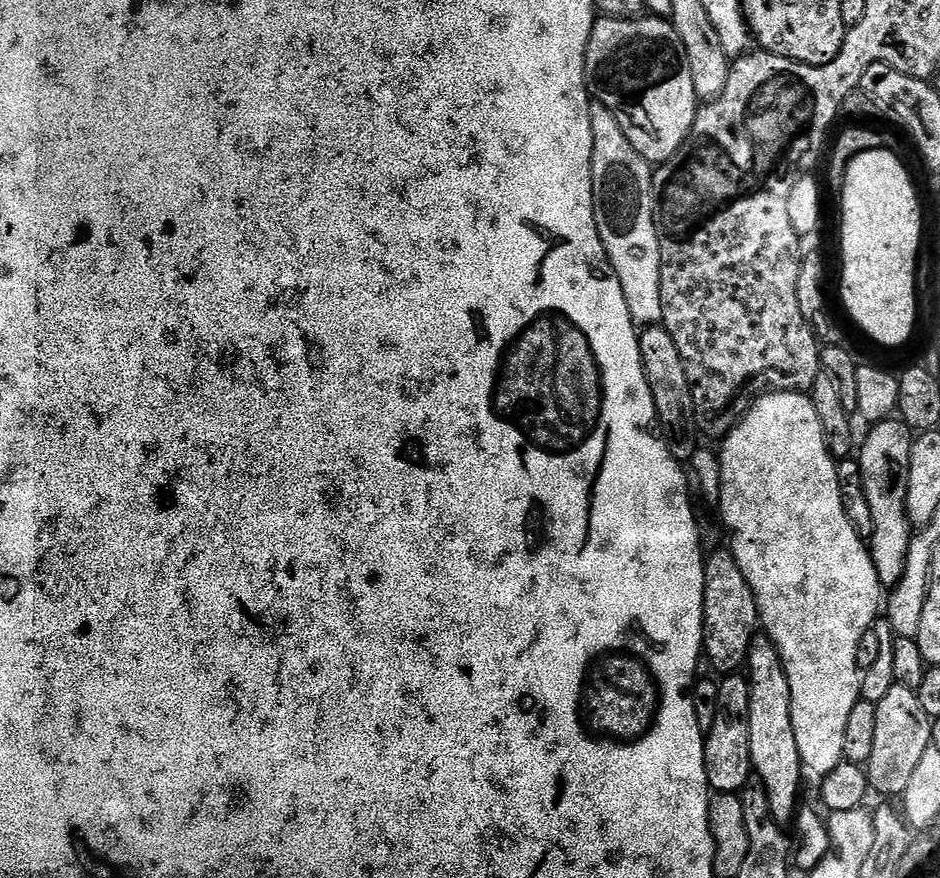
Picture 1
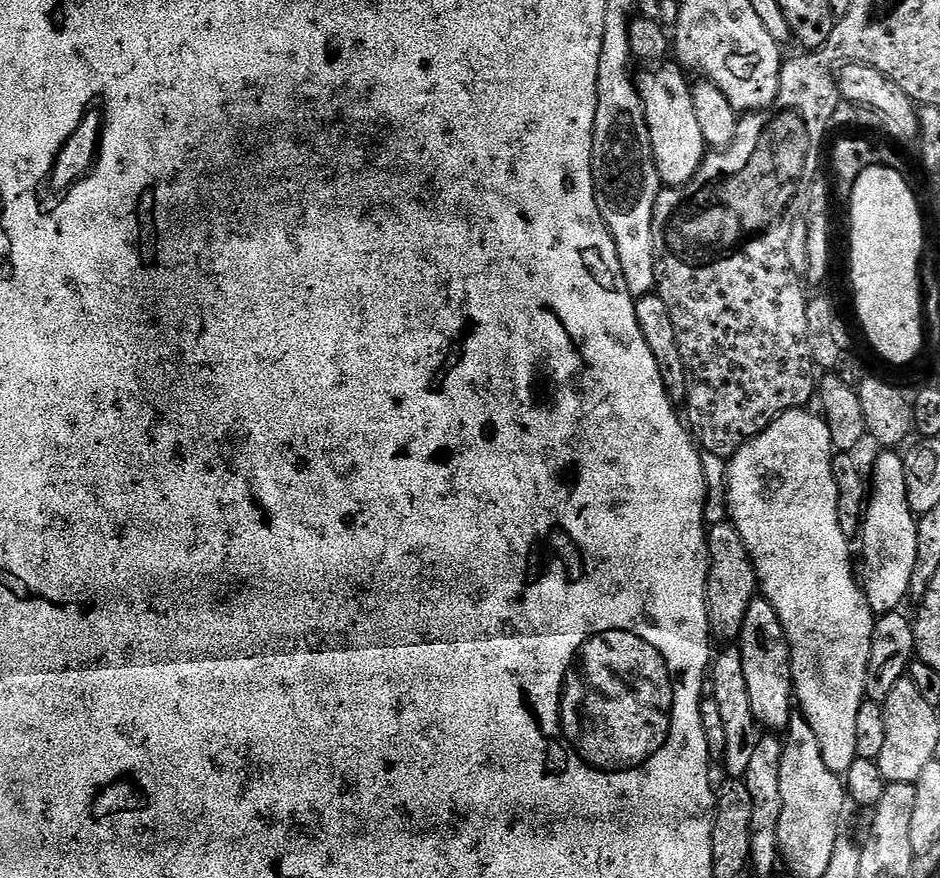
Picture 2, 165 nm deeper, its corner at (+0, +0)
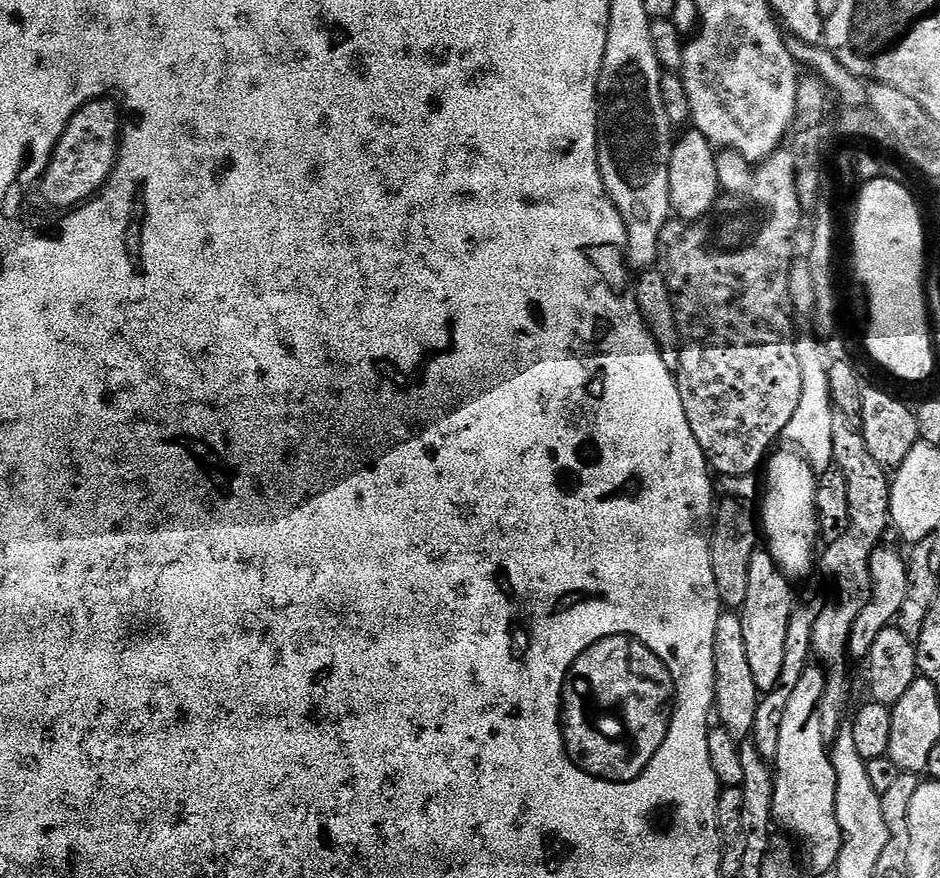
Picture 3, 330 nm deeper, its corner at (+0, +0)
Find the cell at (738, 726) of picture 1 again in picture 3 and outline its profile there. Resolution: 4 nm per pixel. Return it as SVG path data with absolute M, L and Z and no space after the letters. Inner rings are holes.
M721 611L718 618L718 630L714 630L714 678L716 679L716 703L722 728L730 734L730 738L741 742L747 741L754 730L754 714L758 714L761 692L754 686L754 677L750 671L750 661L746 659L746 641L742 635L742 618L739 611Z

